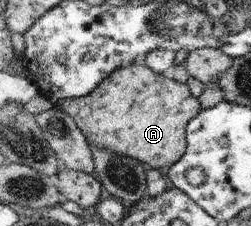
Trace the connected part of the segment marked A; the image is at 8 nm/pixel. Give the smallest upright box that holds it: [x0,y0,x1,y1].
[56,61,200,172]

